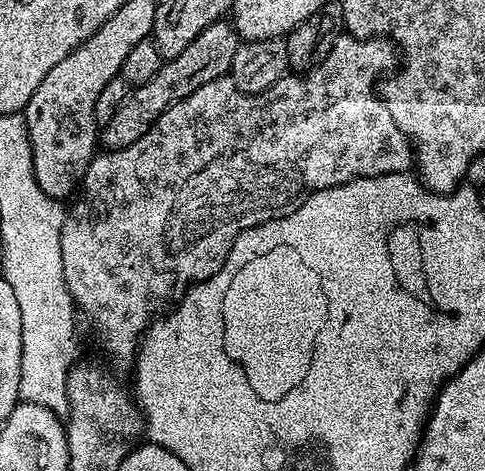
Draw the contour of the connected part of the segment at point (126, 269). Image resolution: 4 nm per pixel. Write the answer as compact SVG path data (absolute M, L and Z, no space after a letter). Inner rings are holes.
M344 33L327 52L327 56L314 70L307 70L300 74L286 73L284 78L258 94L244 94L239 90L232 77L226 76L219 80L211 80L211 84L203 84L196 92L191 92L179 104L167 108L159 120L155 120L153 127L135 144L127 144L127 148L105 150L98 153L89 161L89 167L83 179L85 199L68 207L61 233L61 247L63 248L63 276L67 288L73 297L73 304L82 315L89 317L93 325L93 334L101 345L101 350L113 362L132 363L137 356L137 348L151 323L158 316L181 301L185 291L199 282L206 282L227 260L234 240L247 228L262 226L276 218L287 216L295 212L307 200L314 190L331 188L356 178L370 178L384 174L404 174L412 171L415 166L415 151L403 132L399 132L399 124L391 120L391 112L387 112L387 104L375 93L375 87L390 72L396 71L399 66L399 51L387 38L356 38L354 34Z

